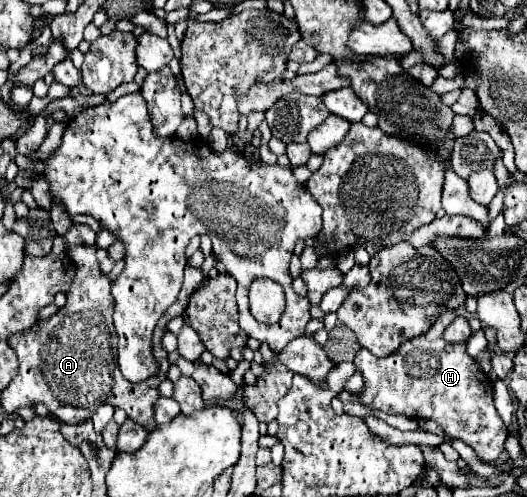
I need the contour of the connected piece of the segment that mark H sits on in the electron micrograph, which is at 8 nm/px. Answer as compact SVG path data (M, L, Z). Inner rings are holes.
M446 311L432 325L428 333L406 341L390 357L374 357L368 349L360 349L354 357L354 365L364 375L364 395L354 397L342 391L338 397L342 403L362 403L374 405L374 409L406 415L410 419L434 419L450 437L464 441L474 447L476 455L486 463L496 461L500 451L504 451L504 441L508 429L498 417L492 401L492 383L486 373L482 373L476 361L468 355L466 345L446 343L442 333L454 321L456 313Z

